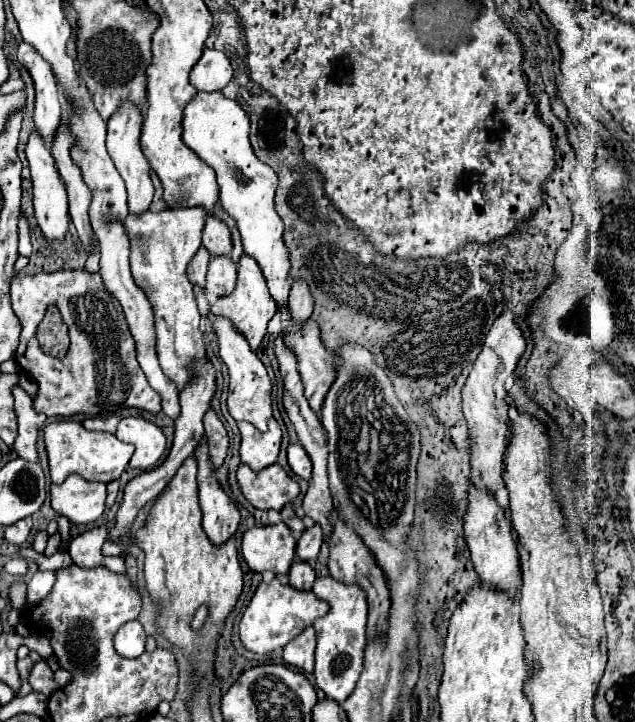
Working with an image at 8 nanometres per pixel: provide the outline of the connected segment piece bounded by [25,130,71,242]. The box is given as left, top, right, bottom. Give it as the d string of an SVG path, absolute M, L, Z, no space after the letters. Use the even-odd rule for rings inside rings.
M31 130L27 146L25 146L25 156L29 160L29 170L31 170L31 182L33 182L33 206L35 206L35 218L37 224L47 238L47 242L63 242L71 216L67 212L67 196L65 196L65 186L61 184L61 178L57 176L55 160L49 152L49 146L45 140L37 134L37 130Z

